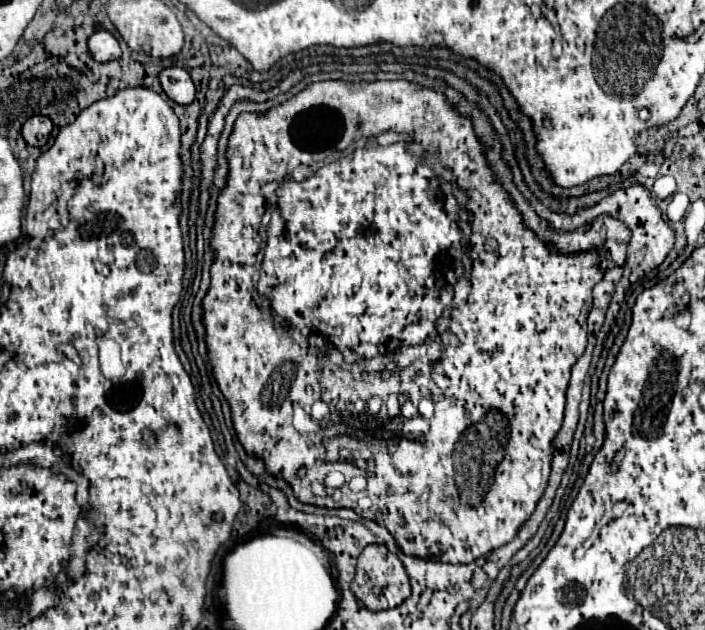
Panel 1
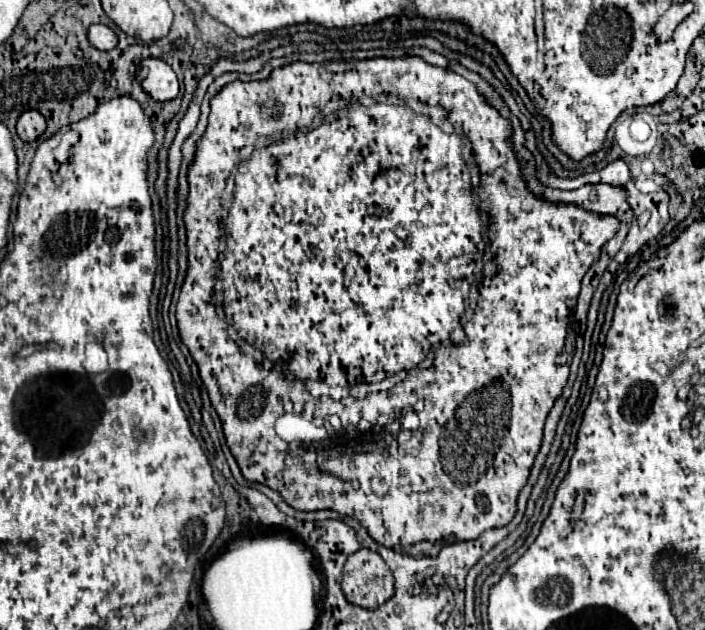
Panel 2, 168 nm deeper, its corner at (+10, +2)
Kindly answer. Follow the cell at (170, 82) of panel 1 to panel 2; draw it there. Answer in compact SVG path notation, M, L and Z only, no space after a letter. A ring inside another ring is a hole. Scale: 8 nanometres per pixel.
M148 57L142 61L146 77L140 77L140 87L154 101L170 101L178 95L178 79L168 63L162 59Z

